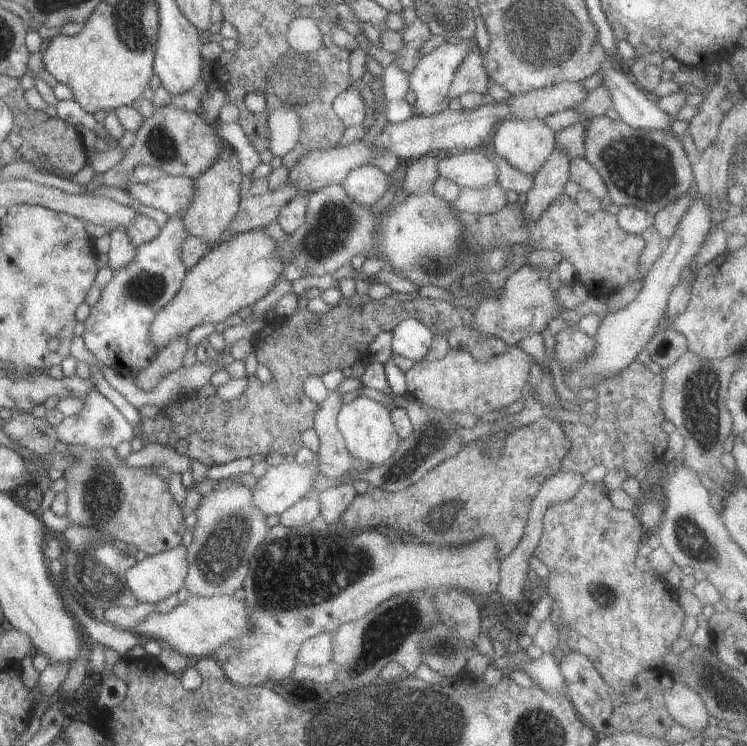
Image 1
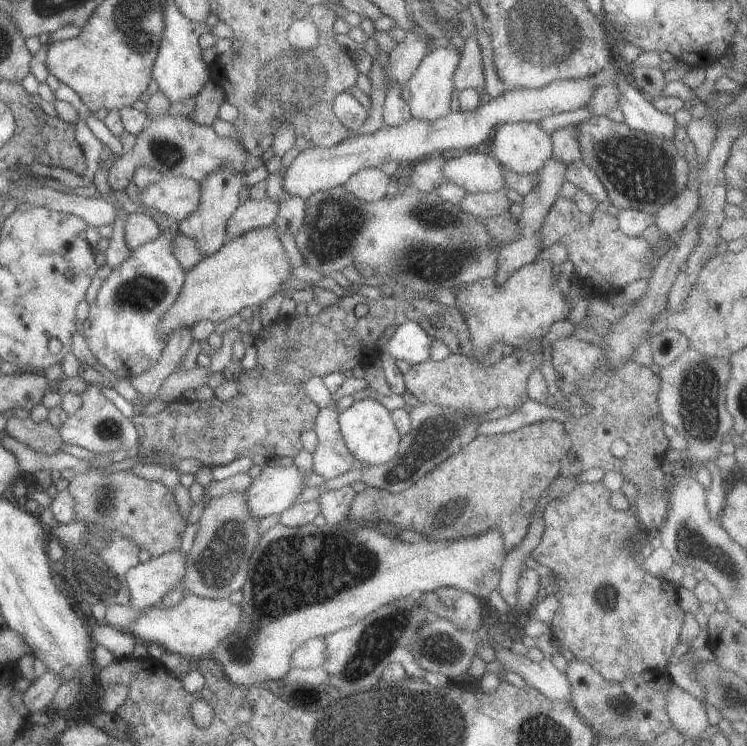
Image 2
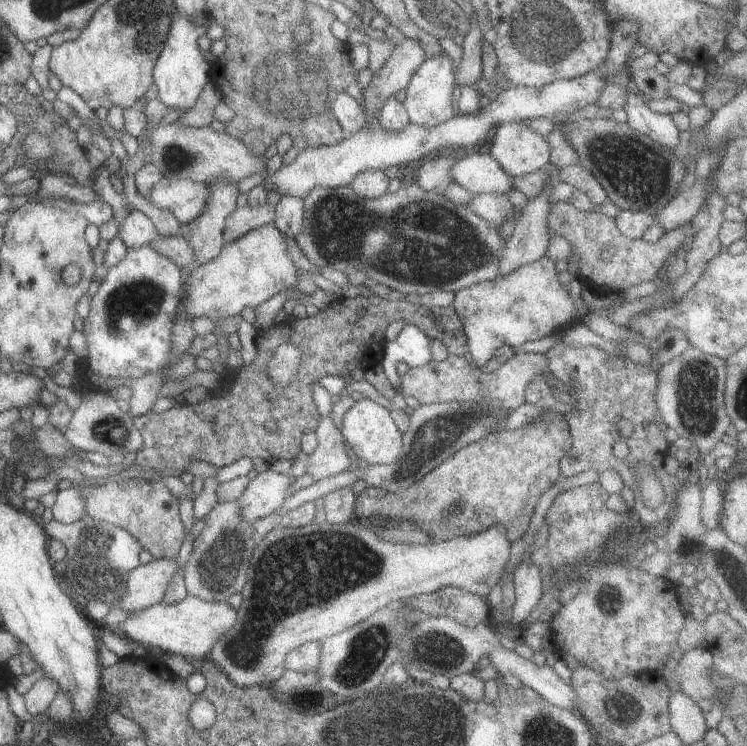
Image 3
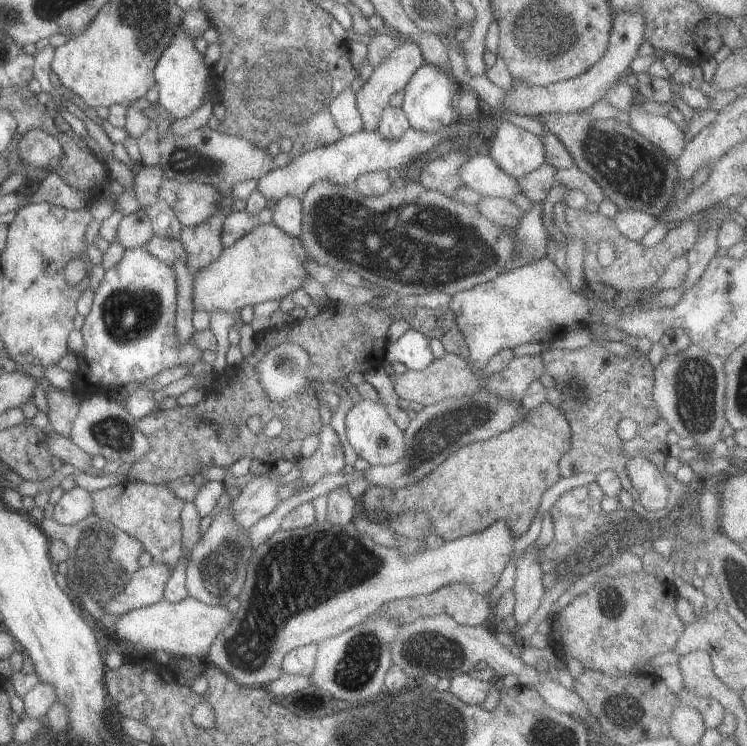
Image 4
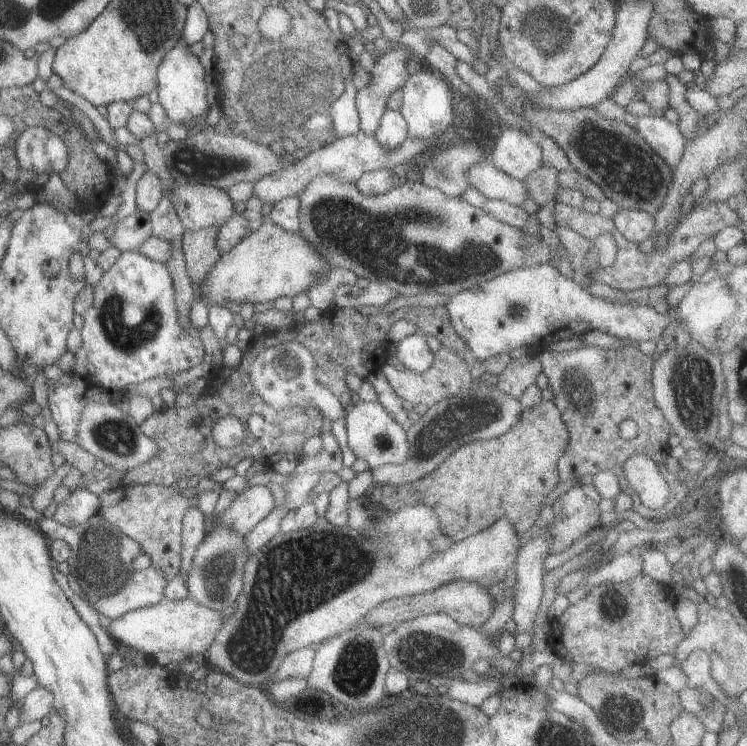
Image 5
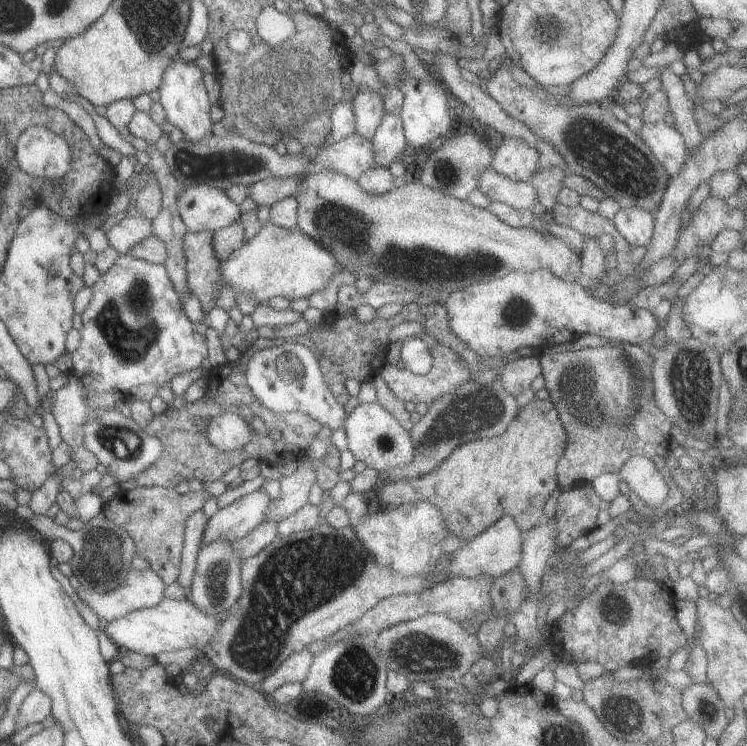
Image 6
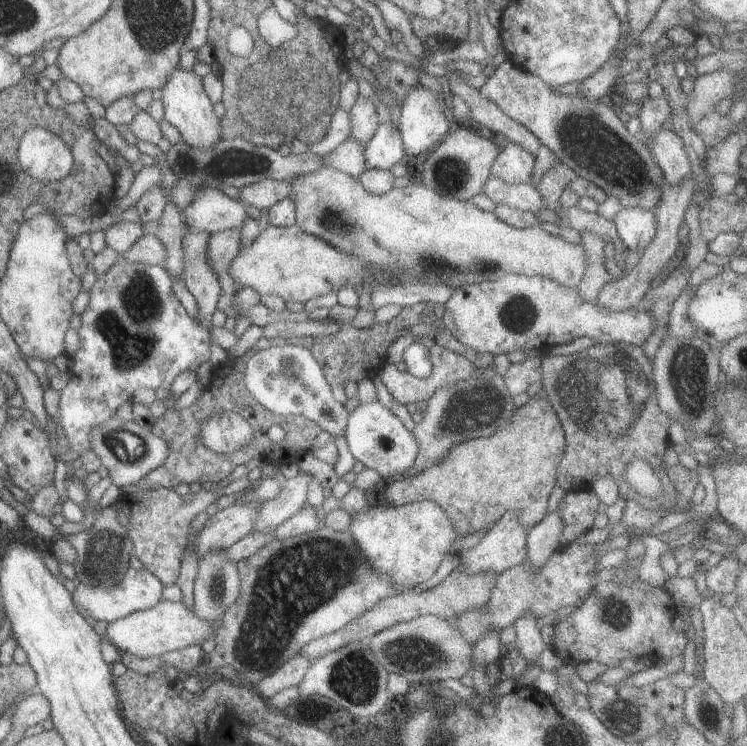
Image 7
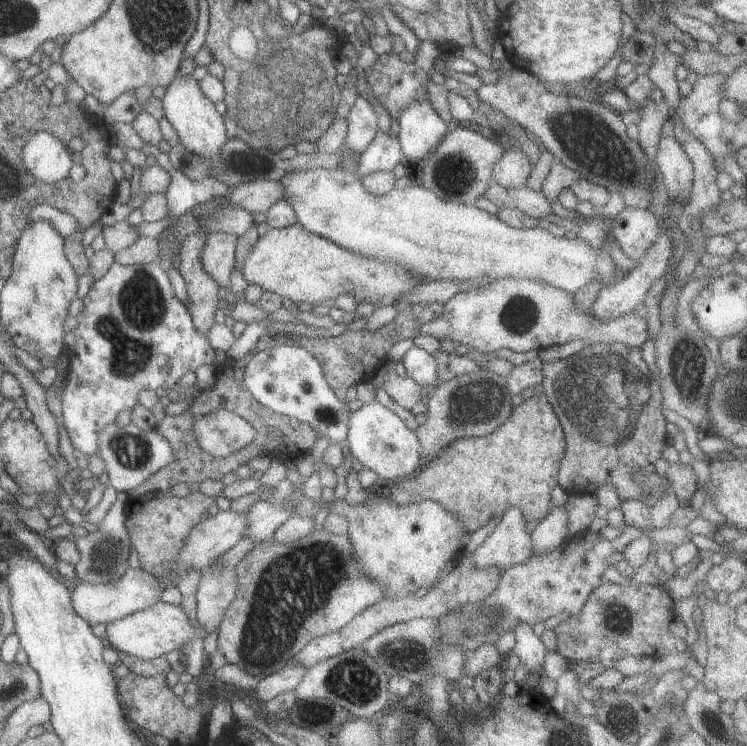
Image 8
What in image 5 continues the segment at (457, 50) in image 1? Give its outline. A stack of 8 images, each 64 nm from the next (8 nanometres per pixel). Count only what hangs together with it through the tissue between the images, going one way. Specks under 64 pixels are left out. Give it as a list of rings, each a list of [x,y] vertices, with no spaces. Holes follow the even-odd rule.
[[[423,66],[415,73],[411,73],[401,87],[403,102],[399,113],[403,116],[406,125],[406,135],[418,137],[419,139],[434,138],[449,128],[453,122],[453,100],[455,94],[451,86],[439,76],[434,70]]]

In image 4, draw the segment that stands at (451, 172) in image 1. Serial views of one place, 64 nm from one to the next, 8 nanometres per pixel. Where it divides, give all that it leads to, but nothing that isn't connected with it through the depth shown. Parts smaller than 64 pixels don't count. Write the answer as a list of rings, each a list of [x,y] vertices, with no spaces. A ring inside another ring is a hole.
[[[473,154],[465,164],[459,166],[457,176],[461,185],[488,197],[501,197],[513,202],[521,193],[516,180],[497,168],[489,155]]]

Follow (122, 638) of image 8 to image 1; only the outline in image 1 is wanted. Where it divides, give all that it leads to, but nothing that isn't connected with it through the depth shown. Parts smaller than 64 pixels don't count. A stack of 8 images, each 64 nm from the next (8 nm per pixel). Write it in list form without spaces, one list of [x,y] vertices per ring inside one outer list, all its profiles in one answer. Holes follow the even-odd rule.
[[[182,594],[181,601],[165,614],[151,612],[143,622],[135,624],[133,632],[142,640],[153,638],[186,658],[212,657],[219,645],[243,636],[250,626],[243,600],[233,595],[200,597]]]

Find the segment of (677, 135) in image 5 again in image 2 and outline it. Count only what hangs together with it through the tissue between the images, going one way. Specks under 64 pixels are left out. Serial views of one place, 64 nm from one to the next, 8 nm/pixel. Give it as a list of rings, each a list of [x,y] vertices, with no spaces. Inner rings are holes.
[[[624,78],[615,84],[615,88],[619,92],[616,108],[622,114],[622,121],[630,129],[659,136],[667,142],[674,140],[676,124],[673,115],[655,110],[650,98],[627,84]]]

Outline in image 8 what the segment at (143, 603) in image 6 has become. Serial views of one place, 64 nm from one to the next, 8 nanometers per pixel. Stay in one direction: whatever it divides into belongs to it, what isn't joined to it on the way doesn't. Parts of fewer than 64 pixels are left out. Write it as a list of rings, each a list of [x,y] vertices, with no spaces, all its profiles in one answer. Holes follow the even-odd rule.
[[[129,567],[119,579],[103,585],[77,584],[73,588],[73,592],[70,592],[70,602],[75,615],[89,626],[93,626],[98,623],[111,623],[148,608],[151,604],[159,601],[160,592],[160,582],[151,574]]]

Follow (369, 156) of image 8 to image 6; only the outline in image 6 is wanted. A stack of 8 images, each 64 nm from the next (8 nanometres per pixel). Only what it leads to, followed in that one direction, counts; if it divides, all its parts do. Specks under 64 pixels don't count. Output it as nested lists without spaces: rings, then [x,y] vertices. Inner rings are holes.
[[[388,111],[385,112],[370,142],[374,151],[375,165],[388,167],[404,148],[405,140],[401,118]]]

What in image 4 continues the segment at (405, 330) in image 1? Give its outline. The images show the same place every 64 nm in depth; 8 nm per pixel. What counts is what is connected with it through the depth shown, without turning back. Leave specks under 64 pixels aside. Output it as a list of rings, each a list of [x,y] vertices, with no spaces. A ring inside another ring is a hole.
[[[409,328],[395,342],[387,342],[384,361],[399,362],[411,370],[423,370],[434,358],[428,345],[429,339],[415,329]]]

